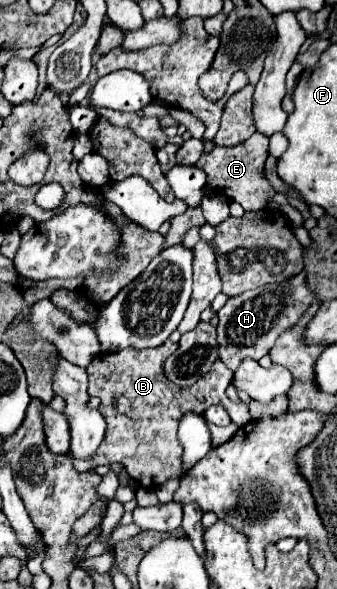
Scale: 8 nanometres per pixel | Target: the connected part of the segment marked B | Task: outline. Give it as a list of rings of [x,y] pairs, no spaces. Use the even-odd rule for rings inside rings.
[[[167,340],[167,344],[161,344],[159,348],[101,352],[87,366],[89,392],[91,396],[99,396],[99,412],[107,420],[105,440],[99,446],[95,464],[121,462],[129,476],[143,488],[157,488],[171,478],[181,478],[183,446],[177,442],[177,422],[185,412],[205,412],[209,406],[221,404],[235,424],[245,426],[251,422],[247,404],[235,404],[225,394],[227,384],[233,380],[233,372],[221,360],[217,360],[211,366],[211,372],[191,388],[179,388],[167,380],[163,364],[175,348],[177,344]]]

